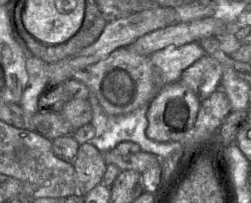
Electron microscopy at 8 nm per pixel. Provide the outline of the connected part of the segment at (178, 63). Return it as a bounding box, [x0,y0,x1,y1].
[150,42,206,84]

